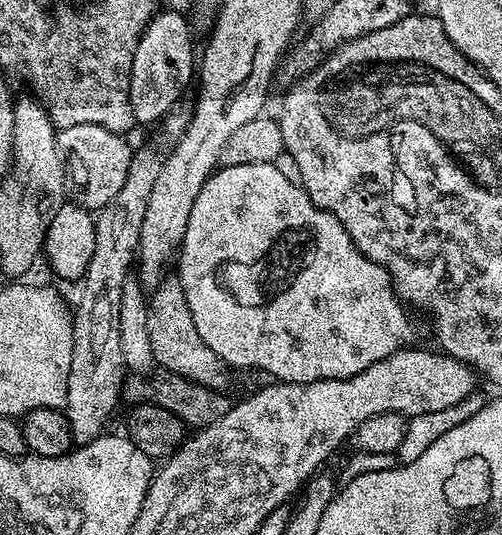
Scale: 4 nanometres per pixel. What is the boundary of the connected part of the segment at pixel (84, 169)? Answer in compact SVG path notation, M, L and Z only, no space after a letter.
M72 124L68 128L57 131L58 151L62 157L66 181L64 189L70 193L69 201L89 212L97 212L124 188L124 180L128 180L128 164L132 146L121 134L108 128L100 128L100 124Z

